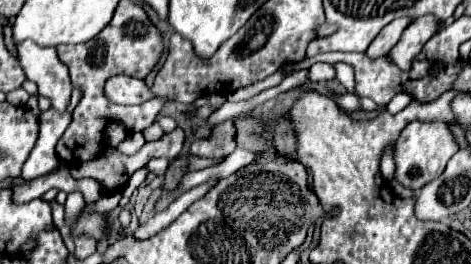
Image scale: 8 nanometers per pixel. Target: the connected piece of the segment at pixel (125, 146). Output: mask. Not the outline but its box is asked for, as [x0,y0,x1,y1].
[117,132,145,156]

